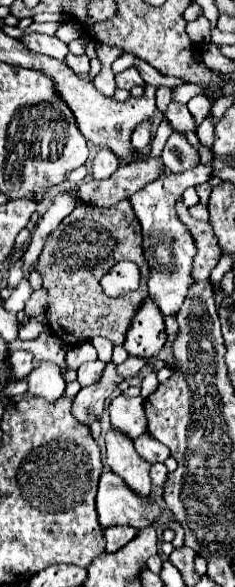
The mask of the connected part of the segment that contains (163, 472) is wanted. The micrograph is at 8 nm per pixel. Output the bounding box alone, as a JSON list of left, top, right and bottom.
[150,463,167,485]

